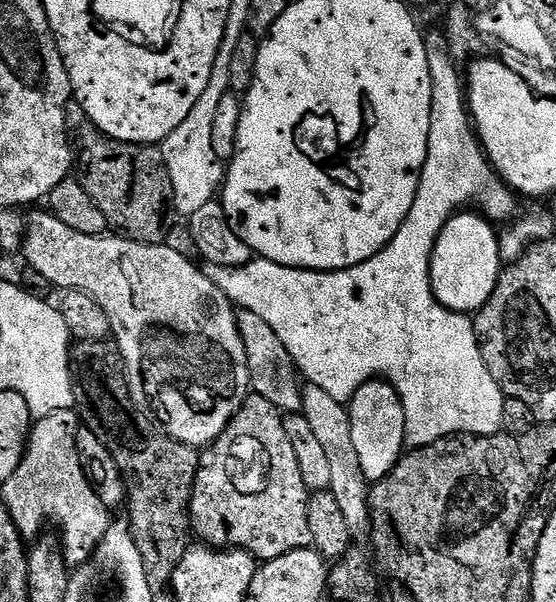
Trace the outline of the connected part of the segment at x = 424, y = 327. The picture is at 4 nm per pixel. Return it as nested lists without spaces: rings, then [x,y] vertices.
[[[428,31],[425,39],[427,42],[427,57],[429,58],[429,74],[433,82],[433,102],[431,103],[431,121],[429,122],[429,146],[425,154],[425,166],[421,170],[421,178],[417,186],[417,198],[413,198],[413,206],[409,209],[409,214],[405,214],[405,222],[401,222],[401,230],[397,230],[397,234],[393,234],[391,241],[377,254],[373,254],[373,258],[369,258],[352,268],[337,270],[336,272],[311,272],[308,268],[290,268],[289,266],[281,266],[277,262],[262,258],[252,258],[245,266],[217,266],[216,264],[208,263],[202,265],[203,273],[214,282],[217,290],[221,290],[221,294],[225,294],[225,298],[231,300],[236,309],[252,312],[261,318],[265,318],[265,322],[269,322],[269,326],[273,329],[273,334],[277,334],[277,338],[281,338],[281,343],[285,345],[285,350],[289,350],[289,358],[295,363],[300,377],[306,383],[325,390],[325,394],[337,398],[337,402],[341,402],[344,405],[350,402],[353,394],[357,394],[357,390],[361,390],[361,386],[365,386],[365,382],[378,378],[392,384],[397,390],[397,394],[401,398],[401,406],[405,410],[405,438],[411,448],[423,448],[427,444],[437,442],[446,436],[500,435],[503,427],[501,410],[503,409],[503,401],[505,399],[503,392],[499,389],[497,382],[493,378],[493,374],[489,374],[489,370],[483,361],[483,355],[475,337],[474,319],[470,315],[454,312],[445,306],[441,306],[441,302],[437,302],[437,298],[431,289],[431,255],[433,254],[433,246],[437,242],[441,230],[450,222],[451,217],[455,213],[470,209],[472,206],[487,214],[501,211],[503,208],[505,185],[503,179],[499,177],[499,173],[491,167],[491,161],[487,159],[487,154],[484,152],[482,144],[479,143],[479,137],[475,134],[471,115],[466,106],[462,83],[460,81],[459,83],[457,82],[455,68],[451,62],[451,60],[453,61],[453,53],[449,47],[447,38],[440,31],[439,33]]]

